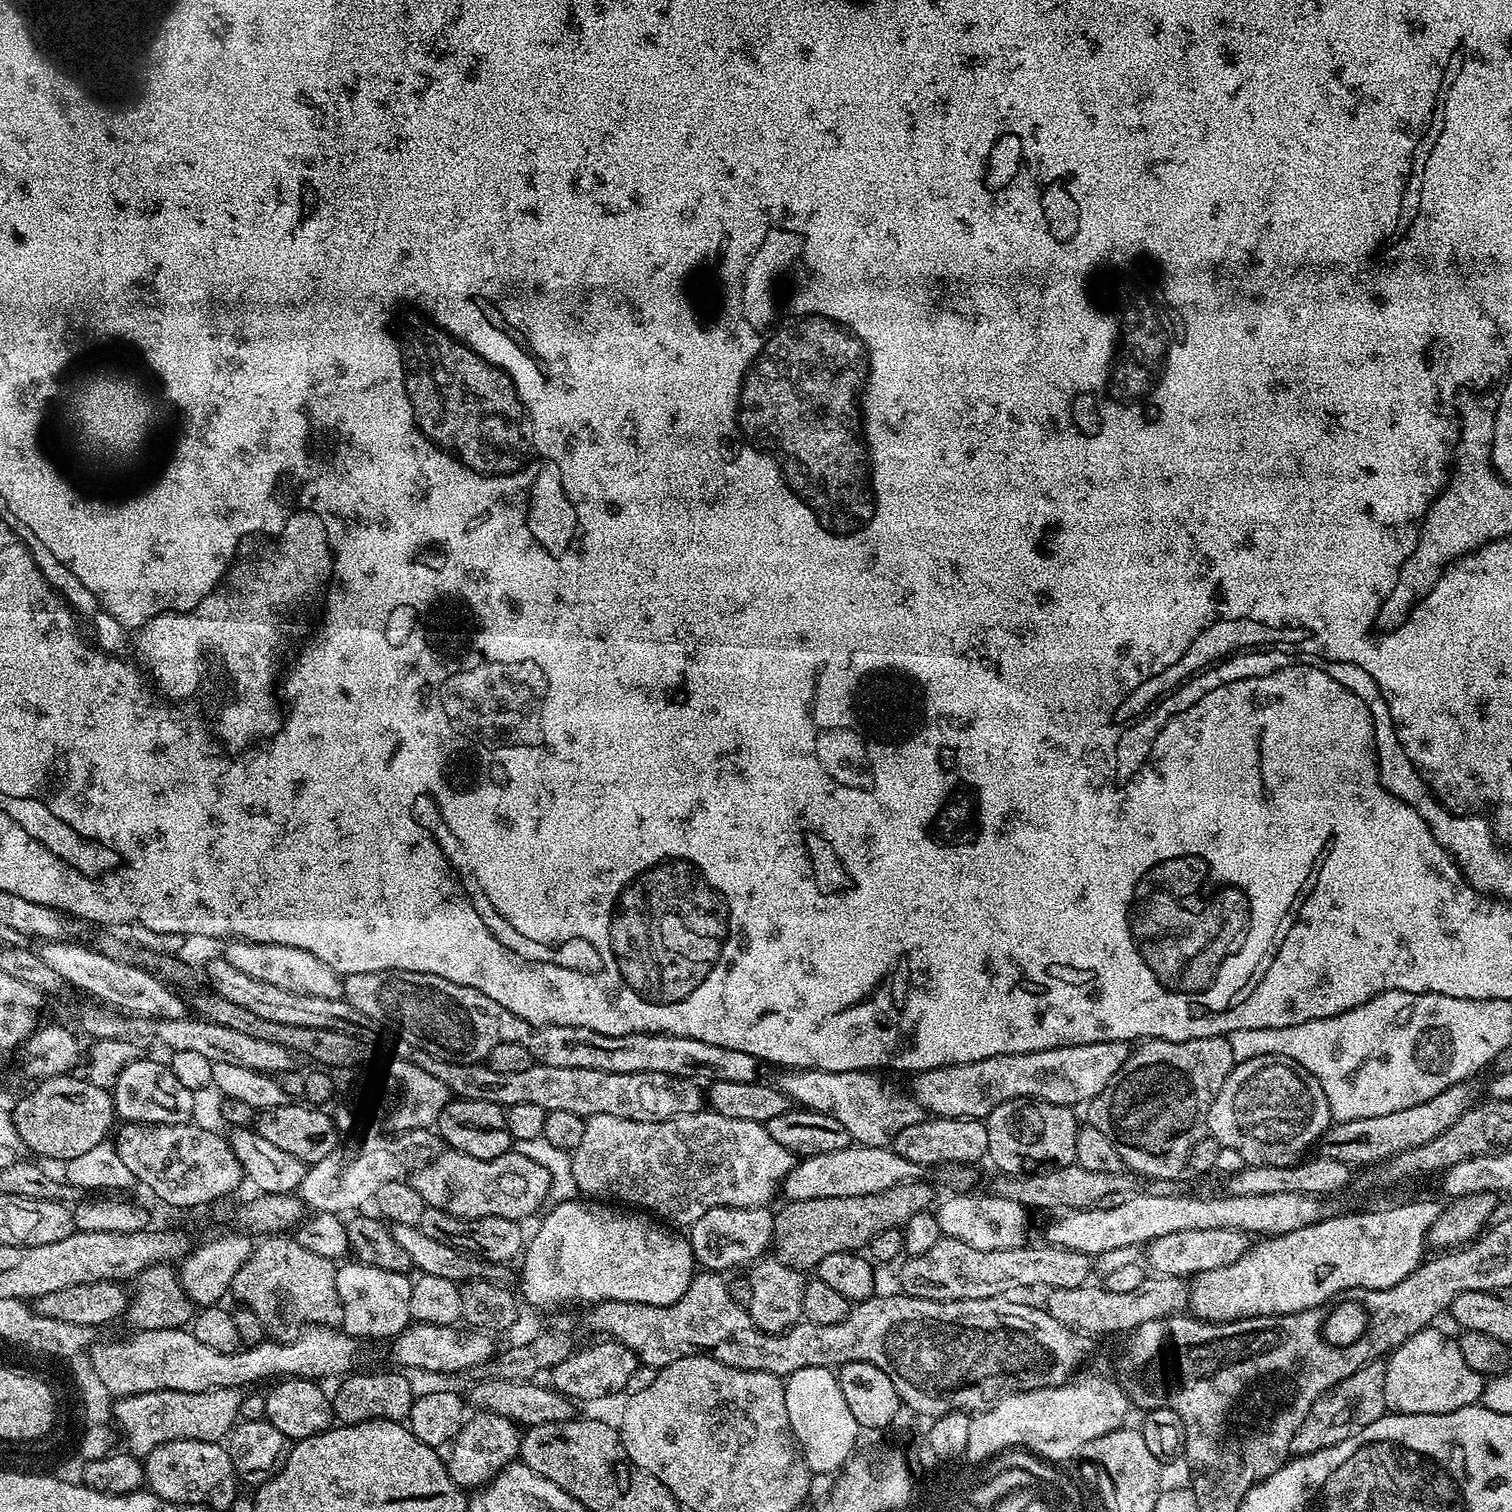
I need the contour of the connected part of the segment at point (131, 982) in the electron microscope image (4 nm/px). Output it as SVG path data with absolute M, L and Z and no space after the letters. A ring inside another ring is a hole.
M68 938L45 940L38 948L43 962L55 969L71 987L73 984L76 988L82 988L98 999L95 1001L122 1014L133 1014L149 1020L177 1020L189 1015L187 1002L178 993L172 992L173 985L165 982L157 973L135 963L126 964L125 959L107 956L99 947L86 948L72 942Z

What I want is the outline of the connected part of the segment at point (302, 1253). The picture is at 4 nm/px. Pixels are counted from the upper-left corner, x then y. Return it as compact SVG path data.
M268 1234L261 1240L264 1241L253 1247L242 1270L234 1274L231 1295L258 1314L265 1333L272 1338L292 1340L309 1326L339 1325L344 1311L338 1296L337 1265L322 1258L322 1254L306 1250L306 1246L298 1246L288 1234Z

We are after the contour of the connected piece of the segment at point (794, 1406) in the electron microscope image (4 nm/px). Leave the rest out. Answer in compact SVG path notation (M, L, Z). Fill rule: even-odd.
M828 1366L794 1370L794 1374L790 1374L784 1380L784 1393L786 1394L786 1414L790 1418L792 1435L796 1437L796 1443L804 1454L808 1469L814 1474L839 1473L853 1459L852 1451L856 1448L856 1439L862 1435L860 1423L856 1421L854 1414L850 1414L850 1405L846 1403L846 1398L842 1395L839 1375Z

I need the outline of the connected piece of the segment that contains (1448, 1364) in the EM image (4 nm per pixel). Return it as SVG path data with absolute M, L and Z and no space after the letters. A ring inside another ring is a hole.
M1429 1326L1406 1338L1387 1357L1386 1402L1389 1409L1405 1416L1446 1414L1477 1403L1484 1393L1485 1377L1466 1366L1457 1341L1443 1336L1436 1328Z

